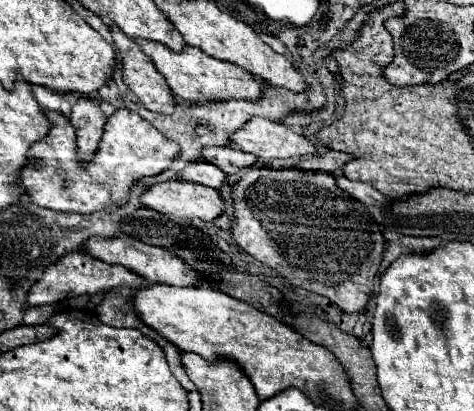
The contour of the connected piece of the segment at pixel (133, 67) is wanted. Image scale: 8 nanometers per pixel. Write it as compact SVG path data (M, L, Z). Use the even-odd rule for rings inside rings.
M111 26L113 40L119 48L121 64L123 64L123 80L131 88L131 92L139 98L139 102L159 114L173 114L175 98L165 78L157 72L153 60L119 28Z

